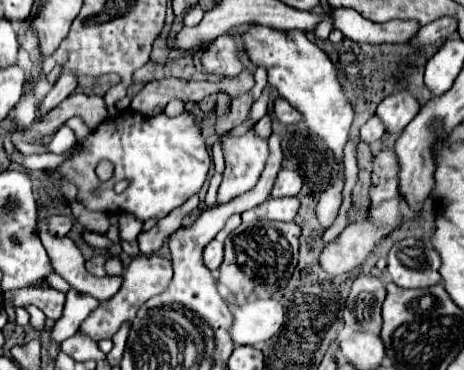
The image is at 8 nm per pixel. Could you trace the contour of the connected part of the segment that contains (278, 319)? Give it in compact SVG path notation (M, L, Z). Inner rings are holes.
M250 294L234 311L230 337L234 345L256 345L268 341L284 323L284 309L272 297Z

